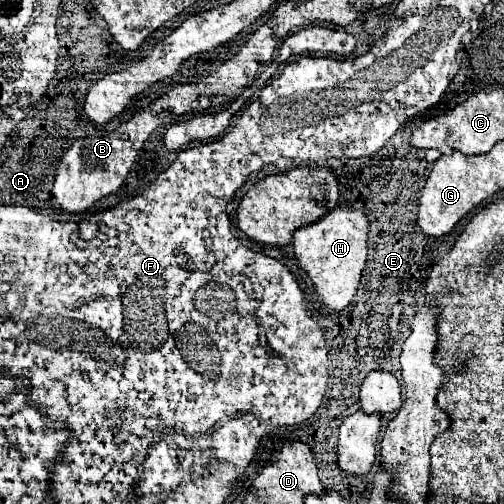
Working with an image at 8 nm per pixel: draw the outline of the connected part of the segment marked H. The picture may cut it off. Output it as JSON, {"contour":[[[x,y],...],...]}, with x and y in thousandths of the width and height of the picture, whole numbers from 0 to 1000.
{"contour":[[[669,409],[633,440],[601,448],[581,464],[585,508],[597,532],[613,544],[633,583],[633,599],[669,603],[685,583],[692,587],[696,579],[708,579],[716,540],[728,520],[728,460],[732,437],[716,417]]]}

